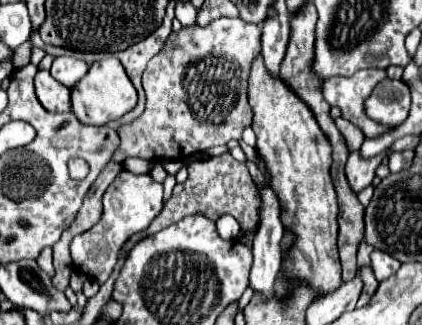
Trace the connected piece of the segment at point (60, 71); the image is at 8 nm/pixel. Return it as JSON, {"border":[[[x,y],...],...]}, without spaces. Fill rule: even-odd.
{"border":[[[56,57],[52,63],[52,77],[60,83],[64,83],[66,87],[74,87],[86,73],[88,73],[90,65],[76,59],[76,57]]]}

